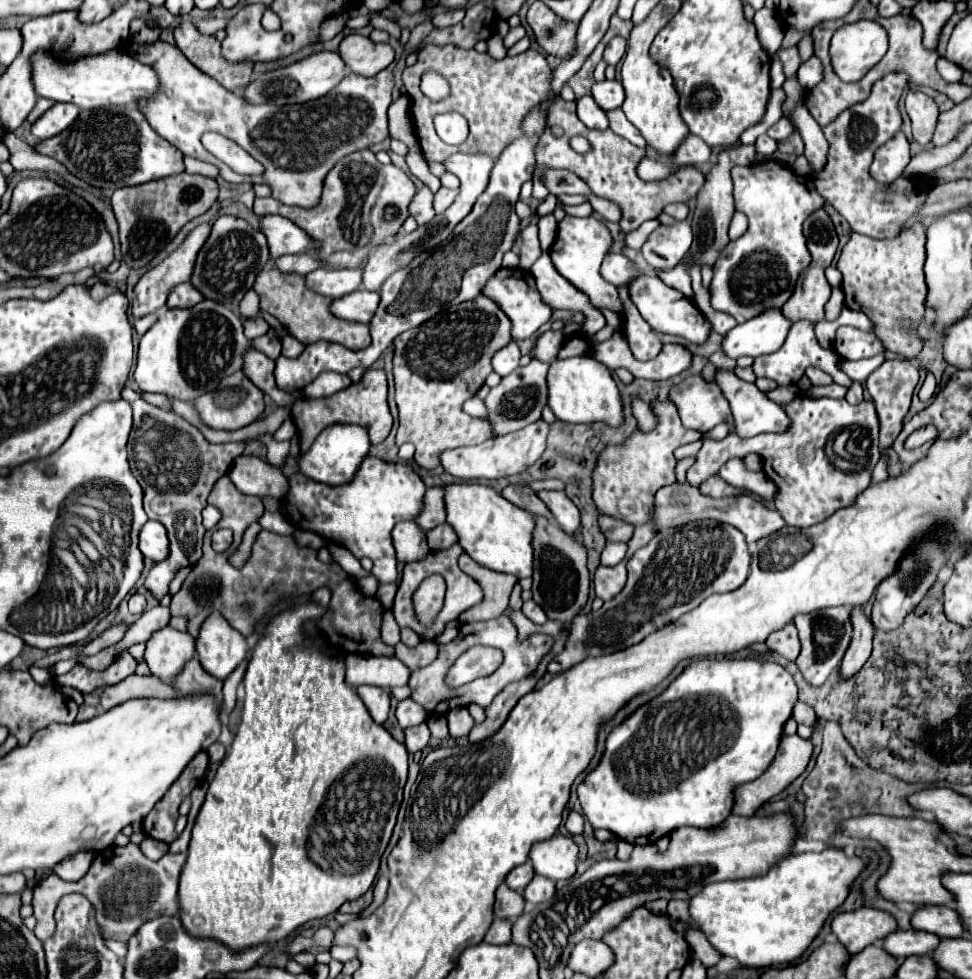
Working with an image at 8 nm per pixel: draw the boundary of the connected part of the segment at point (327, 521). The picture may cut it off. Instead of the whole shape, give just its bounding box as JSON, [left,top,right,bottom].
[284,457,426,585]

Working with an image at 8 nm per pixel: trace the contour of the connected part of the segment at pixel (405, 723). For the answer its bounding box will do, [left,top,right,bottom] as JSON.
[396,699,428,729]

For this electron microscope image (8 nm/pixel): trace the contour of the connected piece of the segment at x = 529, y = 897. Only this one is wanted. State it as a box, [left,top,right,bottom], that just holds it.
[524,875,556,905]

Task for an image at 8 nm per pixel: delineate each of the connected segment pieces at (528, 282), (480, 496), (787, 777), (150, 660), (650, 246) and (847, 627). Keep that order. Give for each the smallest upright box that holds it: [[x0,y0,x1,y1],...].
[[484,267,552,339],[444,483,536,579],[732,735,812,815],[144,627,194,683],[642,221,690,269],[794,607,852,685]]

